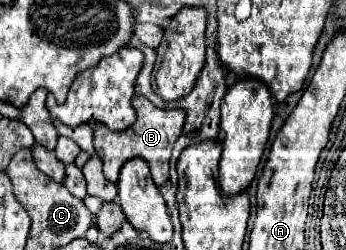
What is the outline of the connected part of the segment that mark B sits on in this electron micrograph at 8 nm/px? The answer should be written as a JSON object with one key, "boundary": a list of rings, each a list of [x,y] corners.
{"boundary":[[[133,97],[133,109],[137,113],[137,119],[129,129],[121,133],[113,133],[103,123],[95,125],[95,151],[101,157],[103,173],[111,183],[117,181],[119,169],[129,157],[141,157],[149,163],[155,185],[161,187],[169,179],[169,157],[171,157],[173,143],[181,135],[181,129],[185,123],[185,111],[183,109],[159,109],[147,97]]]}

